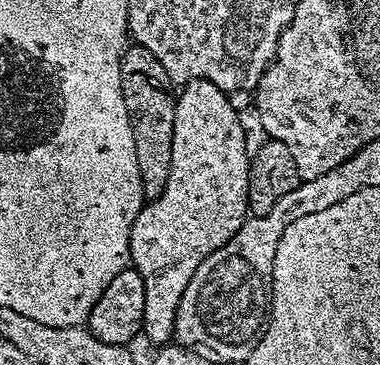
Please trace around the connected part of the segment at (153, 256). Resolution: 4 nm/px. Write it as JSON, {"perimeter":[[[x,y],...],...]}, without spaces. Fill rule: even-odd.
{"perimeter":[[[191,79],[179,88],[176,95],[176,108],[174,109],[174,153],[170,165],[170,177],[160,191],[160,195],[156,199],[145,202],[144,206],[141,207],[138,217],[134,217],[134,225],[130,229],[130,253],[132,254],[130,263],[142,277],[146,289],[146,309],[144,310],[142,335],[143,338],[146,337],[150,342],[156,343],[155,345],[167,344],[173,338],[176,330],[178,305],[182,301],[182,293],[186,293],[186,285],[190,285],[190,277],[194,277],[194,269],[198,269],[198,265],[202,265],[202,261],[206,261],[206,257],[210,257],[210,253],[214,253],[214,249],[222,249],[222,245],[226,245],[226,241],[230,241],[230,237],[234,237],[234,233],[238,233],[238,229],[250,214],[248,209],[250,146],[248,147],[247,141],[244,140],[244,127],[240,124],[240,119],[242,119],[241,112],[236,111],[230,105],[228,92],[218,89],[218,85],[214,85],[205,79]]]}

